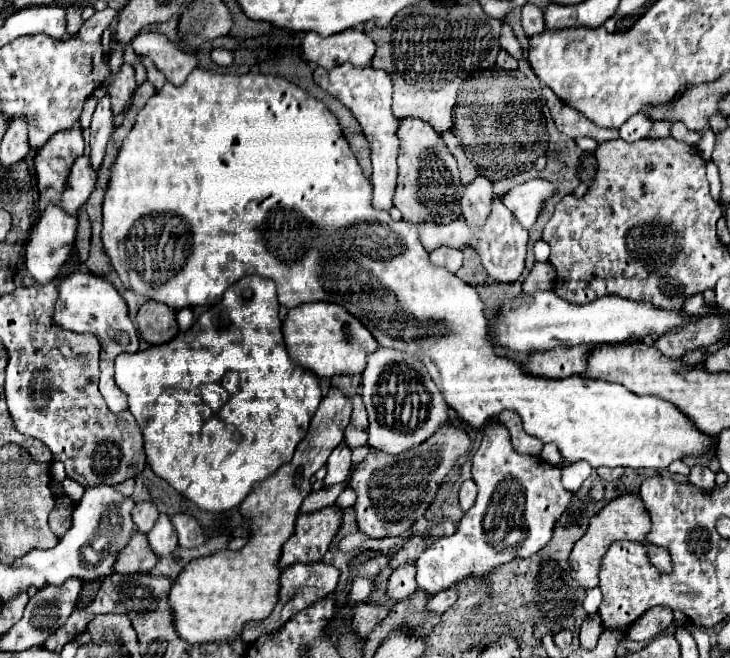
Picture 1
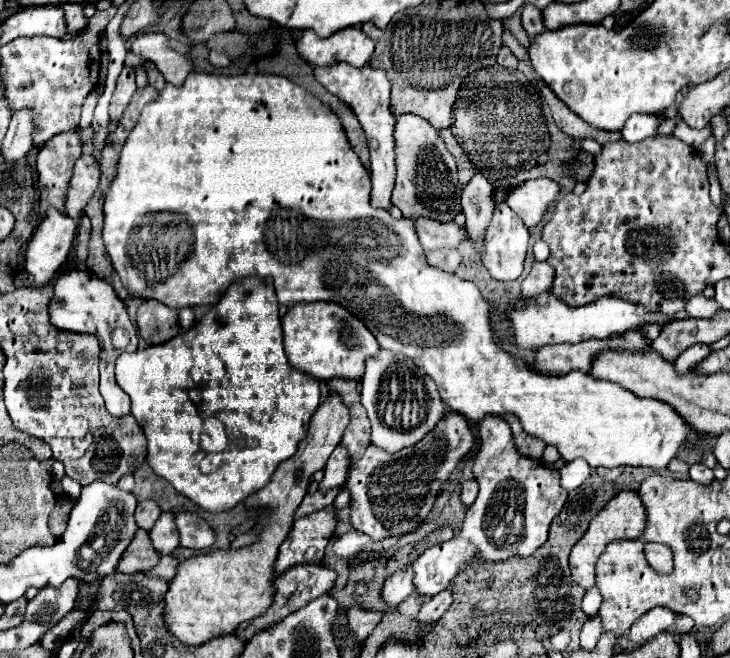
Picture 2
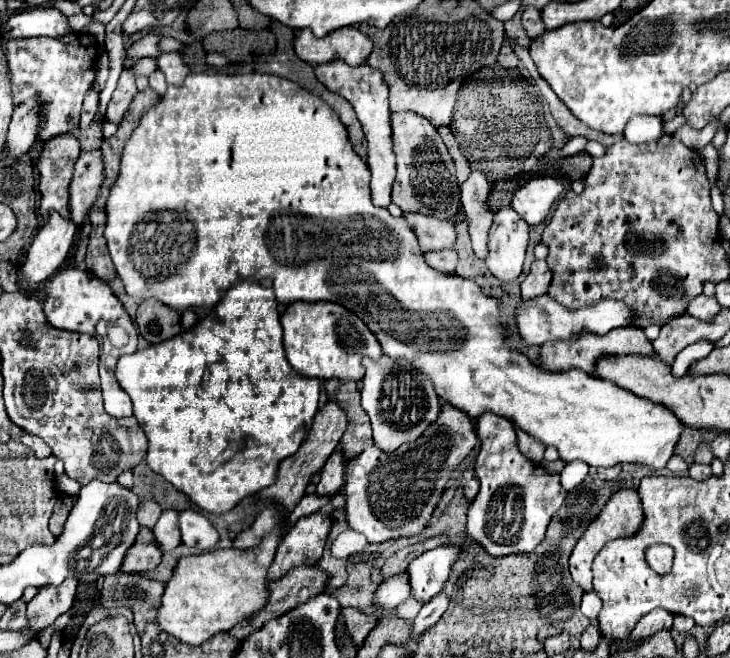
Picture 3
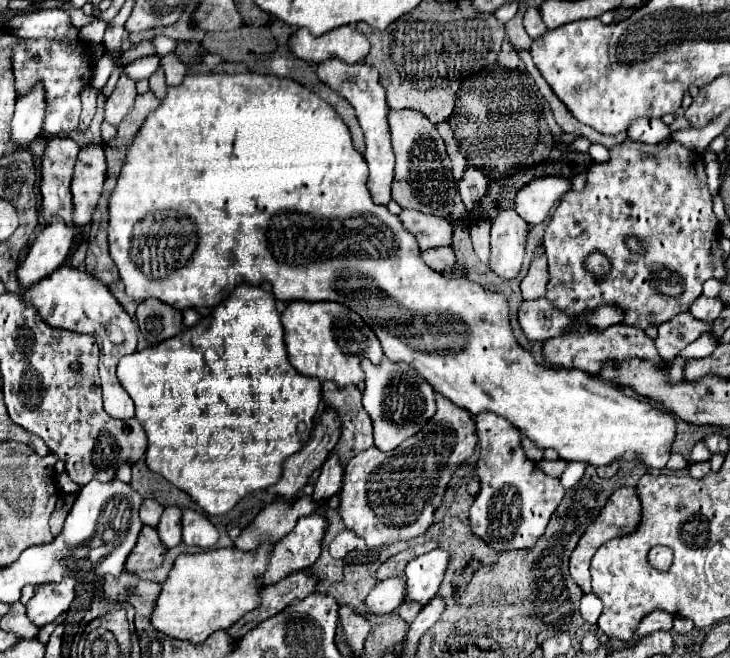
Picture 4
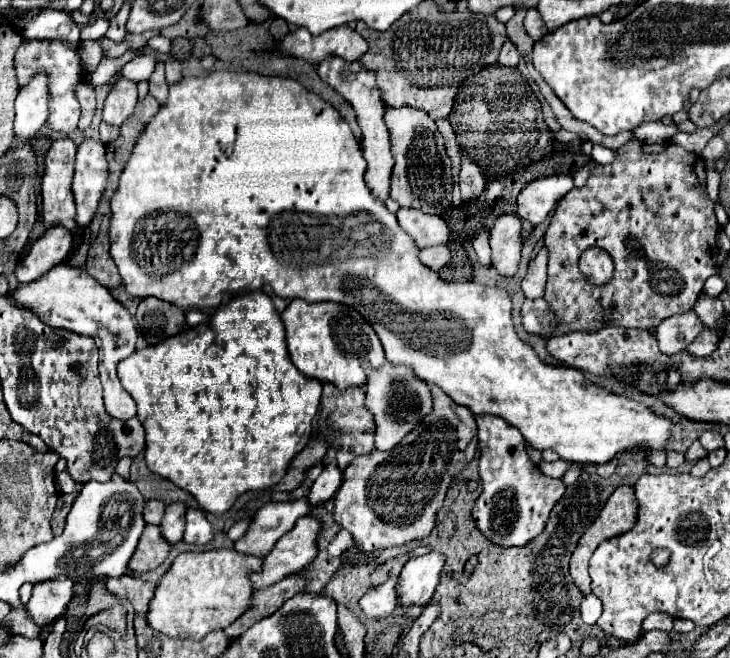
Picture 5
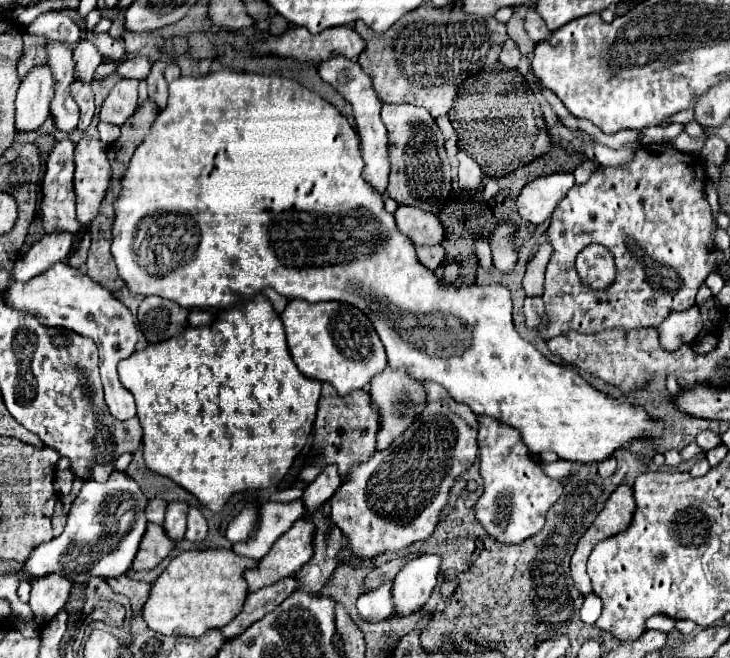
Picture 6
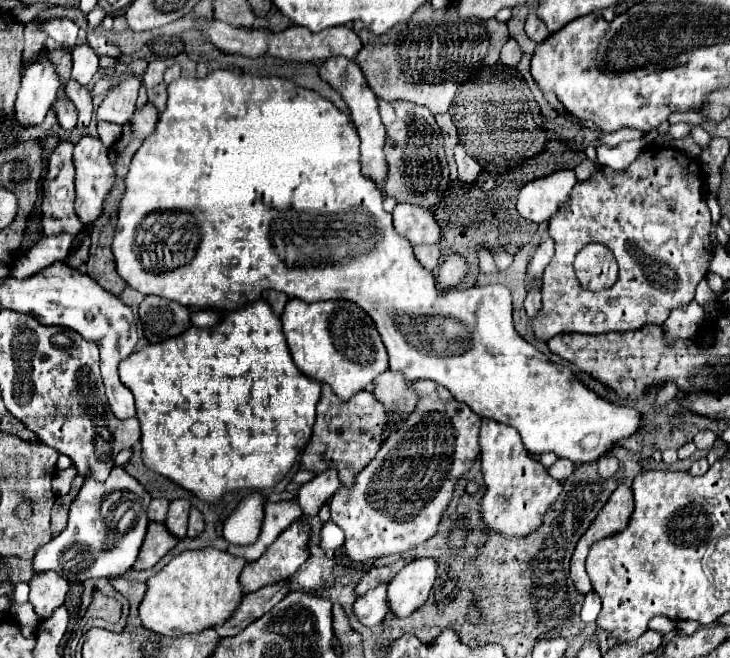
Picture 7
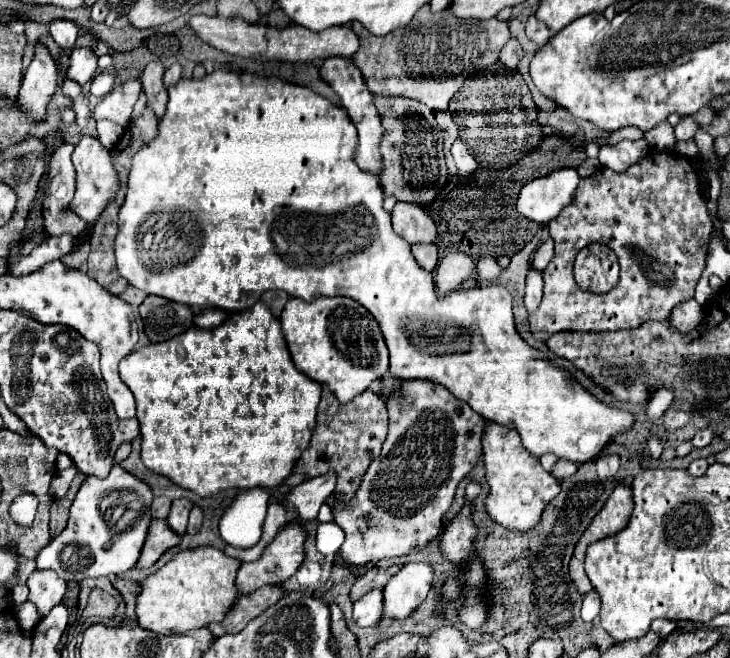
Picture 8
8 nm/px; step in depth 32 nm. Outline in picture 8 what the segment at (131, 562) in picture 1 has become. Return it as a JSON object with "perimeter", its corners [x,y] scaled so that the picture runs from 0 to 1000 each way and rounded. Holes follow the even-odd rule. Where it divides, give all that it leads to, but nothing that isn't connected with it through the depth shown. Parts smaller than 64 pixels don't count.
{"perimeter":[[[211,790],[205,796],[203,805],[203,818],[200,827],[192,839],[192,848],[186,854],[186,863],[205,863],[208,857],[216,854],[216,848],[236,830],[241,830],[247,824],[247,815],[241,809],[233,809],[233,802],[227,802],[227,790]]]}

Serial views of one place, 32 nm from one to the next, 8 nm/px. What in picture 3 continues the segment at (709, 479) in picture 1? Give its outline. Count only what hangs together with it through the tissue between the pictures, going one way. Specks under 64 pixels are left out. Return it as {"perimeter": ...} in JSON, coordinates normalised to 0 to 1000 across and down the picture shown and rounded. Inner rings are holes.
{"perimeter":[[[948,705],[942,720],[945,720],[951,729],[967,729],[967,726],[975,723],[975,714],[973,714],[973,708],[964,708],[964,705]]]}

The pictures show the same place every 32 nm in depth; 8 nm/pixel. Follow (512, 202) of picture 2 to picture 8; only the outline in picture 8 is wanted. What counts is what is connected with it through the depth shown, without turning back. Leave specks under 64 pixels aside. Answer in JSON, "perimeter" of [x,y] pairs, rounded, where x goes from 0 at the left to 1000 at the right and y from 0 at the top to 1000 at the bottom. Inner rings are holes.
{"perimeter":[[[770,255],[751,267],[734,271],[712,289],[707,316],[718,331],[751,340],[759,328],[764,328],[770,313],[781,310],[792,277],[795,267],[786,255]]]}

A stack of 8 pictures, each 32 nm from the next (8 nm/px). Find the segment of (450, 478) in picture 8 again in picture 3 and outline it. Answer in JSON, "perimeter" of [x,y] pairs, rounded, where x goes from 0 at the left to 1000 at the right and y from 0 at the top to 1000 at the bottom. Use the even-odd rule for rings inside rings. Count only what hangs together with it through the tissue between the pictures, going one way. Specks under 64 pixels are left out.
{"perimeter":[[[611,611],[605,614],[605,632],[600,632],[600,638],[567,675],[556,675],[537,690],[523,687],[512,675],[504,678],[474,708],[468,748],[474,751],[477,799],[499,812],[510,827],[575,809],[589,793],[592,775],[597,772],[616,720],[649,678],[652,660],[647,638]]]}

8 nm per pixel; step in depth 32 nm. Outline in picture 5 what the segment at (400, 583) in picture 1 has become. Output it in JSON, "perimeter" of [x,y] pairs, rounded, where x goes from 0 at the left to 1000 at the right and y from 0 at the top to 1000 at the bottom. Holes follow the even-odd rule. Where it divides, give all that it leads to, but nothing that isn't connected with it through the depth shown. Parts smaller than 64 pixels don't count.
{"perimeter":[[[532,878],[521,891],[510,894],[496,912],[493,927],[504,939],[529,939],[545,921],[545,878]]]}

